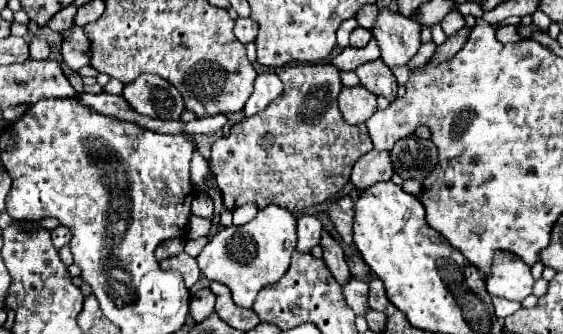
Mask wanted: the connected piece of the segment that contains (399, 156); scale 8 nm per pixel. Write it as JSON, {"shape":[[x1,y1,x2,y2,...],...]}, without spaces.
{"shape":[[409,135,395,143,391,161,395,165,395,173,403,179,423,181,423,177,427,177,427,173,437,165,437,149,429,139]]}

